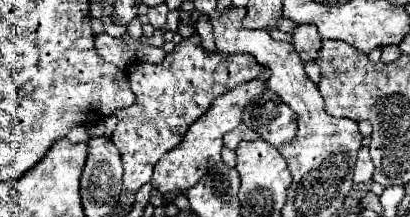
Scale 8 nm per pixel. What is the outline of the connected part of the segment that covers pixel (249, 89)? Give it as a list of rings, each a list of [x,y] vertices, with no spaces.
[[[252,80],[248,84],[236,86],[234,90],[230,90],[228,94],[220,96],[214,100],[214,104],[210,106],[210,110],[198,118],[190,130],[186,132],[186,138],[178,144],[178,148],[166,152],[154,166],[154,176],[152,176],[152,186],[156,190],[162,192],[164,198],[170,196],[172,190],[188,190],[192,188],[196,182],[200,182],[200,178],[204,174],[210,172],[210,168],[218,166],[222,162],[222,148],[224,148],[224,134],[232,132],[238,124],[242,124],[242,116],[246,106],[266,90],[266,84],[262,84],[260,80]]]

